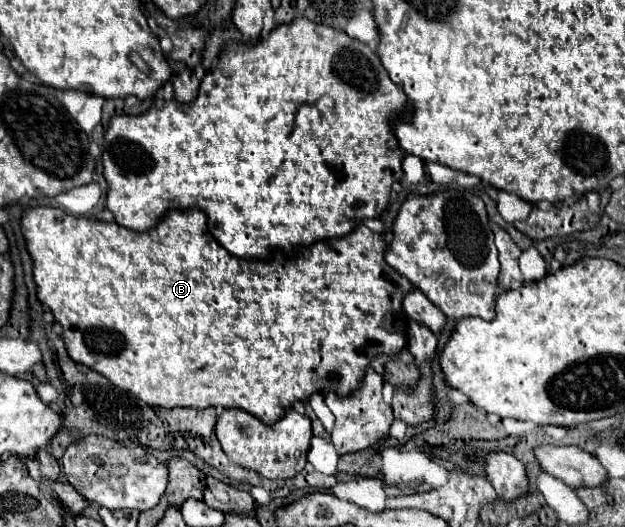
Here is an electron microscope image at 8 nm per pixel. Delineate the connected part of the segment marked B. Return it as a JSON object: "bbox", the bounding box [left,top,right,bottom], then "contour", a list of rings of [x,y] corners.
{"bbox":[21,207,415,425],"contour":[[[35,207],[27,209],[21,219],[21,229],[27,239],[27,249],[33,257],[33,277],[37,283],[37,297],[45,309],[55,315],[55,321],[63,325],[63,341],[71,359],[77,363],[91,367],[93,371],[105,375],[113,385],[121,387],[123,391],[133,393],[141,401],[165,409],[175,407],[191,407],[191,409],[207,409],[207,407],[237,407],[243,409],[265,425],[277,423],[287,409],[295,403],[307,401],[315,393],[335,393],[347,397],[355,393],[367,373],[367,367],[375,355],[399,355],[407,343],[407,315],[403,313],[403,297],[415,289],[415,285],[391,269],[385,261],[387,241],[365,227],[363,223],[357,225],[349,235],[319,241],[311,247],[303,247],[297,257],[287,259],[283,255],[273,257],[271,261],[247,261],[231,255],[225,247],[219,247],[215,237],[207,231],[207,217],[203,211],[169,211],[157,227],[151,231],[131,231],[117,223],[105,223],[99,219],[75,217],[65,213],[63,209],[53,207]]]}

